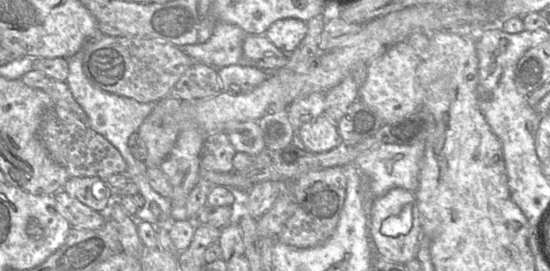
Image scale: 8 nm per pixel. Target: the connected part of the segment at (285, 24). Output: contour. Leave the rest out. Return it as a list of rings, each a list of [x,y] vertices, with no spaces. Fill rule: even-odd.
[[[287,18],[272,23],[265,32],[265,36],[285,54],[290,54],[298,47],[307,31],[307,22]]]

